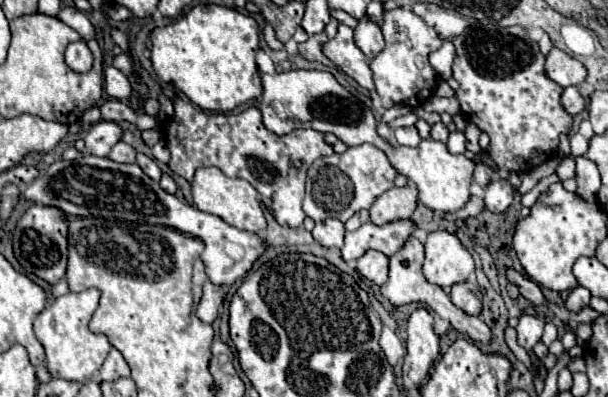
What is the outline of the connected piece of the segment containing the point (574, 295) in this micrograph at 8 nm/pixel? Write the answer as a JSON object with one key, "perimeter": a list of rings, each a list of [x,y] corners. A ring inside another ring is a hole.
{"perimeter":[[[577,287],[567,297],[567,309],[571,313],[577,313],[583,305],[589,305],[589,299],[591,299],[591,291],[585,287]]]}

